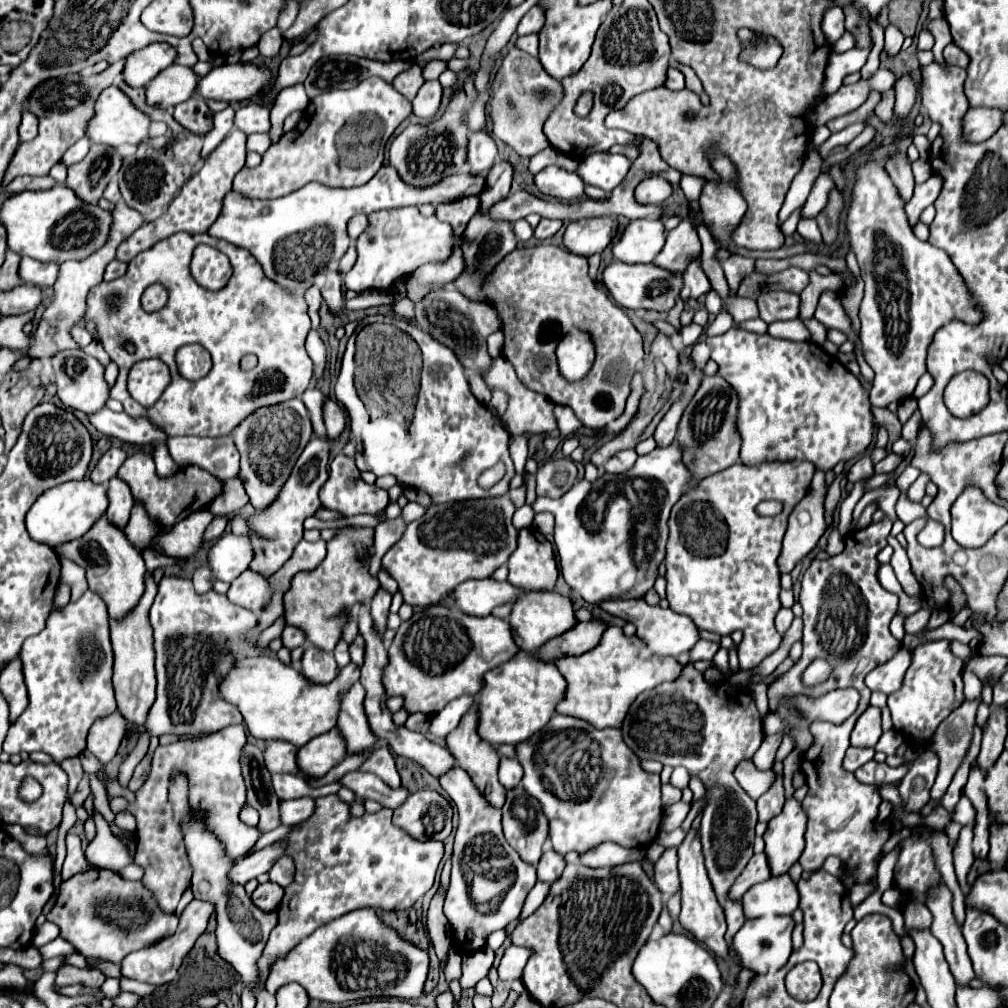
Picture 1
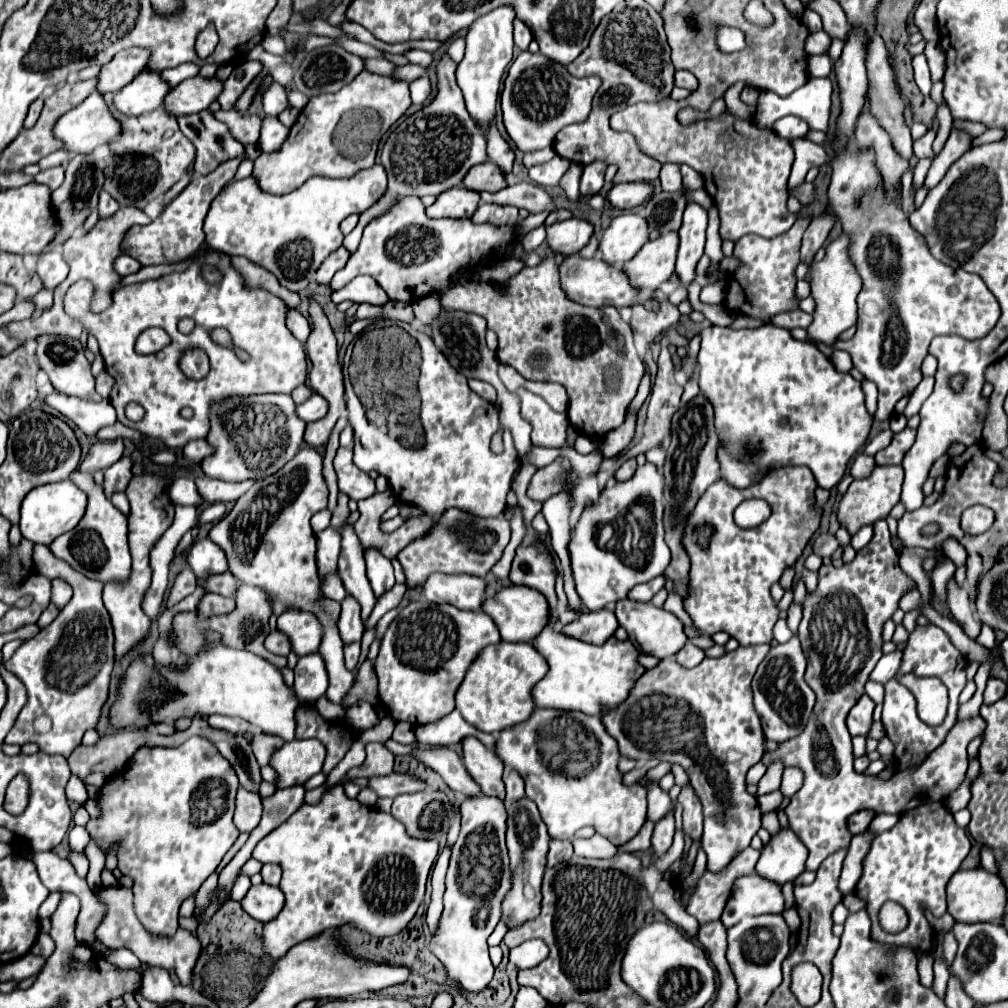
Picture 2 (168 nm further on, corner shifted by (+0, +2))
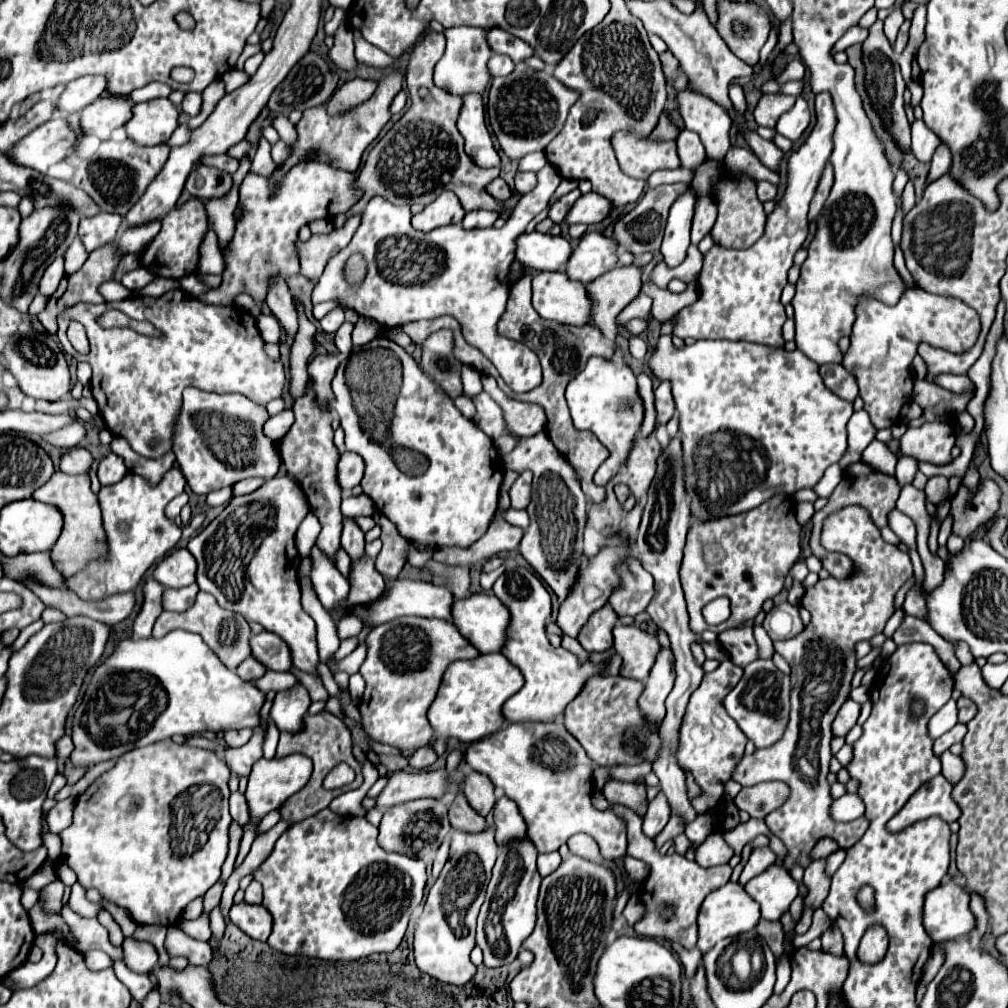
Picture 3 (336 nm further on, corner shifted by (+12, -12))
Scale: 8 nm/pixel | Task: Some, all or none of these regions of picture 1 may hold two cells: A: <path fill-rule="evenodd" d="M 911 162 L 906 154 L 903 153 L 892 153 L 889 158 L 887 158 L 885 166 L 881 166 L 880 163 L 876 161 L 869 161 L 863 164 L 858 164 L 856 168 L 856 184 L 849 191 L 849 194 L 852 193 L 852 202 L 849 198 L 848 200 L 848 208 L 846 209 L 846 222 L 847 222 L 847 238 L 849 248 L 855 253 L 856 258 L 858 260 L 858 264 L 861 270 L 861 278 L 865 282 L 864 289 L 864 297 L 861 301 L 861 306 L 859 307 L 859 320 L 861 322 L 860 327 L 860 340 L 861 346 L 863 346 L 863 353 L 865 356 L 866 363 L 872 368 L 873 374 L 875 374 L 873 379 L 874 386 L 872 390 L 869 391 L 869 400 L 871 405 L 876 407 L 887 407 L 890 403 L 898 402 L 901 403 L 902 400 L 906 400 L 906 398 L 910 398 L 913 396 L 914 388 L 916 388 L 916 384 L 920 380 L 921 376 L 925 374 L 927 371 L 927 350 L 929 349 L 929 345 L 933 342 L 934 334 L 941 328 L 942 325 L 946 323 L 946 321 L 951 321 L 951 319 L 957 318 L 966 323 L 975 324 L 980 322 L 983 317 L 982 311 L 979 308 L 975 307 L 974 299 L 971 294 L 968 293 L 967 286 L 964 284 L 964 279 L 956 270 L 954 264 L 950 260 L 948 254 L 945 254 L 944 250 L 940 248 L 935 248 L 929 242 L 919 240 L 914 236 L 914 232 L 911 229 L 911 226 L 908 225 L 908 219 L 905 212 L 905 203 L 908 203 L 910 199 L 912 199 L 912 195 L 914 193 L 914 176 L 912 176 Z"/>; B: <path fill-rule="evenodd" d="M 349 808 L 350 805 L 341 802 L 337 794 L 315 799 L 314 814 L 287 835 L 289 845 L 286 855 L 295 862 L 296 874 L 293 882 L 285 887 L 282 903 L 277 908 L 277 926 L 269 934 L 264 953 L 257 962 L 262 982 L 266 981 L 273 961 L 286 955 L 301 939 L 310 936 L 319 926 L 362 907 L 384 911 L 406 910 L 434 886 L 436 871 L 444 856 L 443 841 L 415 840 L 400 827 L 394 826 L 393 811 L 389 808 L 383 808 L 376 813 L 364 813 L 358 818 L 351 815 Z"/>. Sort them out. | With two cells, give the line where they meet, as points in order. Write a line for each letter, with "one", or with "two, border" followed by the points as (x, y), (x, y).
A: two, border (884, 167), (893, 185), (904, 203)
B: one

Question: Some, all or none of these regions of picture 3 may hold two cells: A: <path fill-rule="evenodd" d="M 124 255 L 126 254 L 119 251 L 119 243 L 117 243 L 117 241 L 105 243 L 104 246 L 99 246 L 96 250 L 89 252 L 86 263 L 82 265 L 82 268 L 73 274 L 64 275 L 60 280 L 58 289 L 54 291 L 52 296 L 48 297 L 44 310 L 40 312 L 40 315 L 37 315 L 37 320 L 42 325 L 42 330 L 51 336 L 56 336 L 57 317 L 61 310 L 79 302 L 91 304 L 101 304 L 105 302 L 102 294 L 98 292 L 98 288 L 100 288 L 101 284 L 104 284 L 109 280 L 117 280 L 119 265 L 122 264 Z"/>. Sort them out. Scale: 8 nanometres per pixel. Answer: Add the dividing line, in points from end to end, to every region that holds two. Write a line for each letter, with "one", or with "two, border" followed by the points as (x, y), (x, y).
A: one

